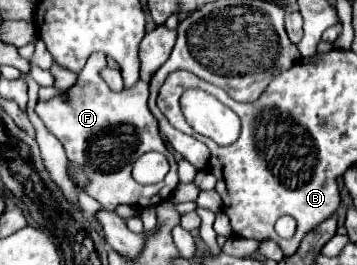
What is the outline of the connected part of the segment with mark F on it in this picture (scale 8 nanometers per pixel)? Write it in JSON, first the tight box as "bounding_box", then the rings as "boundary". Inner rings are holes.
{"bounding_box":[36,52,178,210],"boundary":[[[100,52],[92,54],[78,76],[78,82],[64,96],[38,102],[36,114],[42,118],[48,132],[60,140],[68,160],[82,166],[90,176],[86,194],[98,200],[106,210],[114,210],[120,204],[140,208],[158,206],[168,200],[178,186],[178,164],[174,154],[168,156],[170,152],[158,132],[158,122],[148,110],[148,84],[140,80],[128,90],[114,92],[100,76],[102,68],[106,68],[106,56]],[[150,150],[162,152],[170,160],[170,172],[162,180],[162,186],[142,186],[132,178],[132,164],[142,152]]]}

